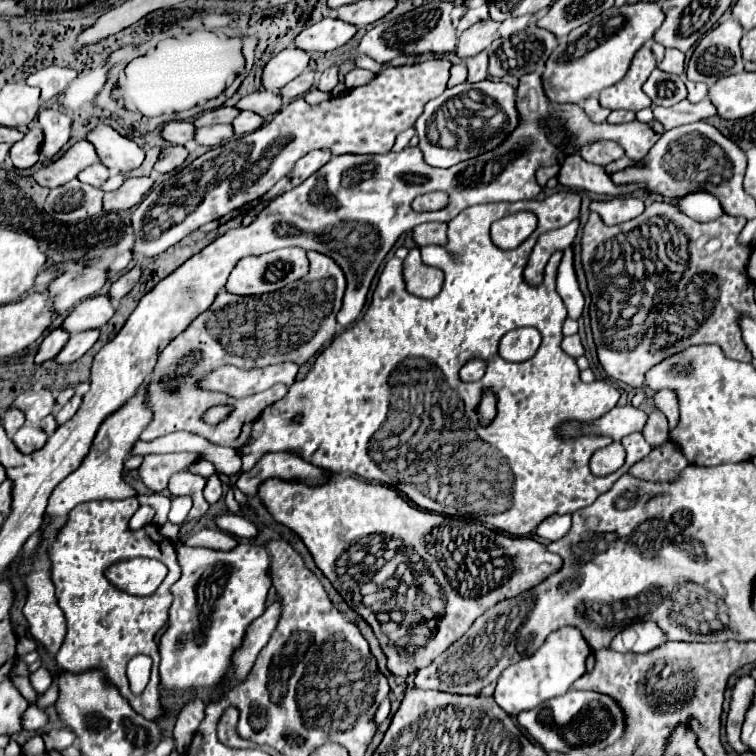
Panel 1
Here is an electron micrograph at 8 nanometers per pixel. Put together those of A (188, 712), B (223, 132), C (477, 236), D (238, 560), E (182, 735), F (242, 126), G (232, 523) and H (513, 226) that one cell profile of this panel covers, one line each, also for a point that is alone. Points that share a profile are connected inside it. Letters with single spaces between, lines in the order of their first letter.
A E
B
C
D
F
G
H

